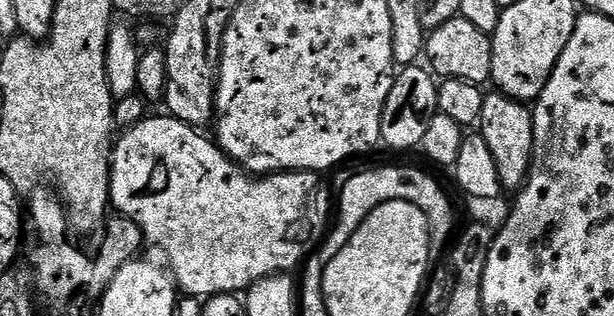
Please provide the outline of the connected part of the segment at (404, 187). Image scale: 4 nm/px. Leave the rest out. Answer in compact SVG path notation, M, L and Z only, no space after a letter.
M371 168L368 172L359 172L344 182L343 189L339 192L339 213L335 216L335 225L332 226L331 233L324 238L323 245L319 248L320 261L323 264L333 262L333 258L337 258L345 242L353 238L357 226L361 226L361 222L365 222L365 218L369 218L369 214L377 210L377 206L398 200L413 202L413 206L417 206L417 210L425 214L427 227L433 233L433 244L436 249L448 247L456 228L455 208L451 205L446 190L429 173L422 172L419 168Z

